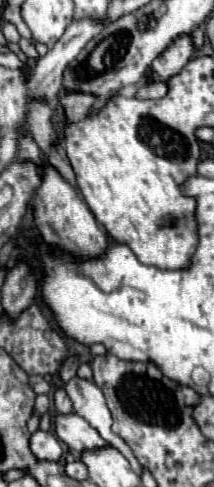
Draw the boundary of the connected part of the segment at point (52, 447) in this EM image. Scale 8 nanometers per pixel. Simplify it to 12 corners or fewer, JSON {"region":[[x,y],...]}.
{"region":[[34,432],[32,454],[58,462],[62,446],[52,432]]}

